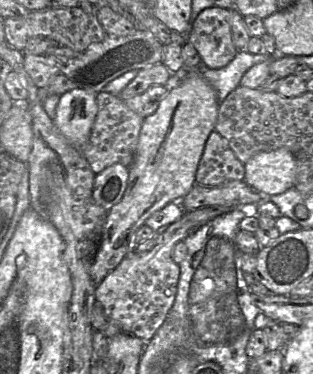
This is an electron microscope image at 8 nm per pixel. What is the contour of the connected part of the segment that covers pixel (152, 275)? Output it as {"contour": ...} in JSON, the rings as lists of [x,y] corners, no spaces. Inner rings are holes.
{"contour":[[[225,204],[184,212],[180,219],[167,226],[159,242],[150,251],[144,254],[129,251],[95,290],[96,302],[101,304],[108,320],[117,322],[122,332],[148,342],[163,324],[175,300],[180,273],[178,264],[172,259],[175,244],[214,218],[240,208],[251,210],[255,207]]]}

